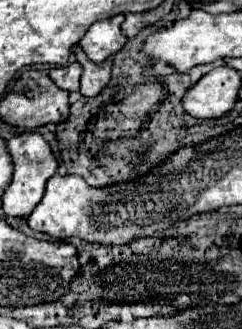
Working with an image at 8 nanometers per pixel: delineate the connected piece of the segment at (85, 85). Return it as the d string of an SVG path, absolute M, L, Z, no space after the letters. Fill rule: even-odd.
M76 46L76 60L84 66L84 74L80 80L80 94L82 96L98 96L110 82L110 68L112 60L104 60L100 64L88 60L88 56L82 52L80 46Z

